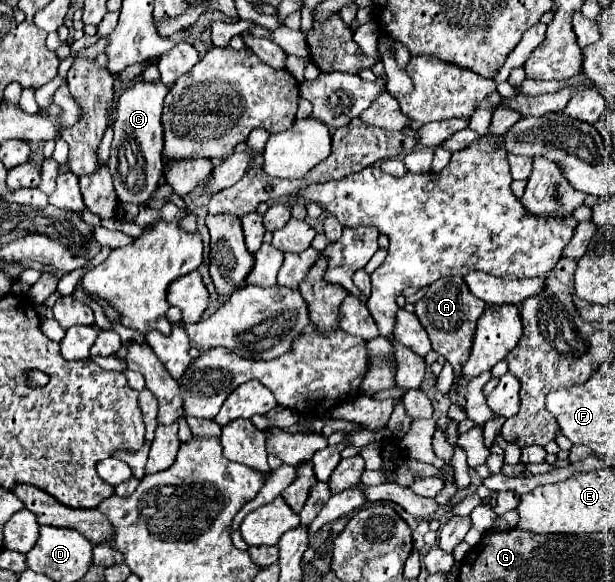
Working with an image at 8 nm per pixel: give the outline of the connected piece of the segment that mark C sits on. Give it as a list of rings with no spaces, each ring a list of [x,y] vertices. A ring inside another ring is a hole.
[[[139,80],[133,86],[129,86],[115,108],[115,138],[111,144],[111,154],[109,154],[109,170],[113,176],[117,200],[123,204],[133,204],[133,206],[143,206],[153,192],[157,190],[157,182],[161,178],[161,168],[163,168],[163,126],[161,126],[161,110],[163,110],[163,98],[169,92],[169,88],[157,80],[157,82],[145,82]],[[137,158],[143,160],[139,168]],[[137,180],[143,180],[143,186],[137,186]]]

